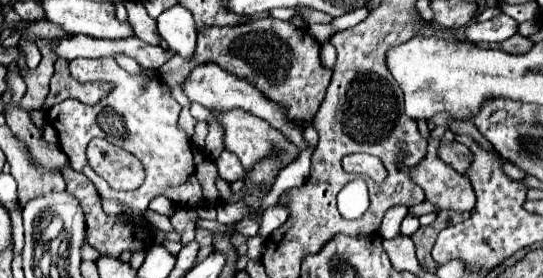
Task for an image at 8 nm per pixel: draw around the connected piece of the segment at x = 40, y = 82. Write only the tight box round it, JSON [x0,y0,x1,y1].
[21,40,57,110]

